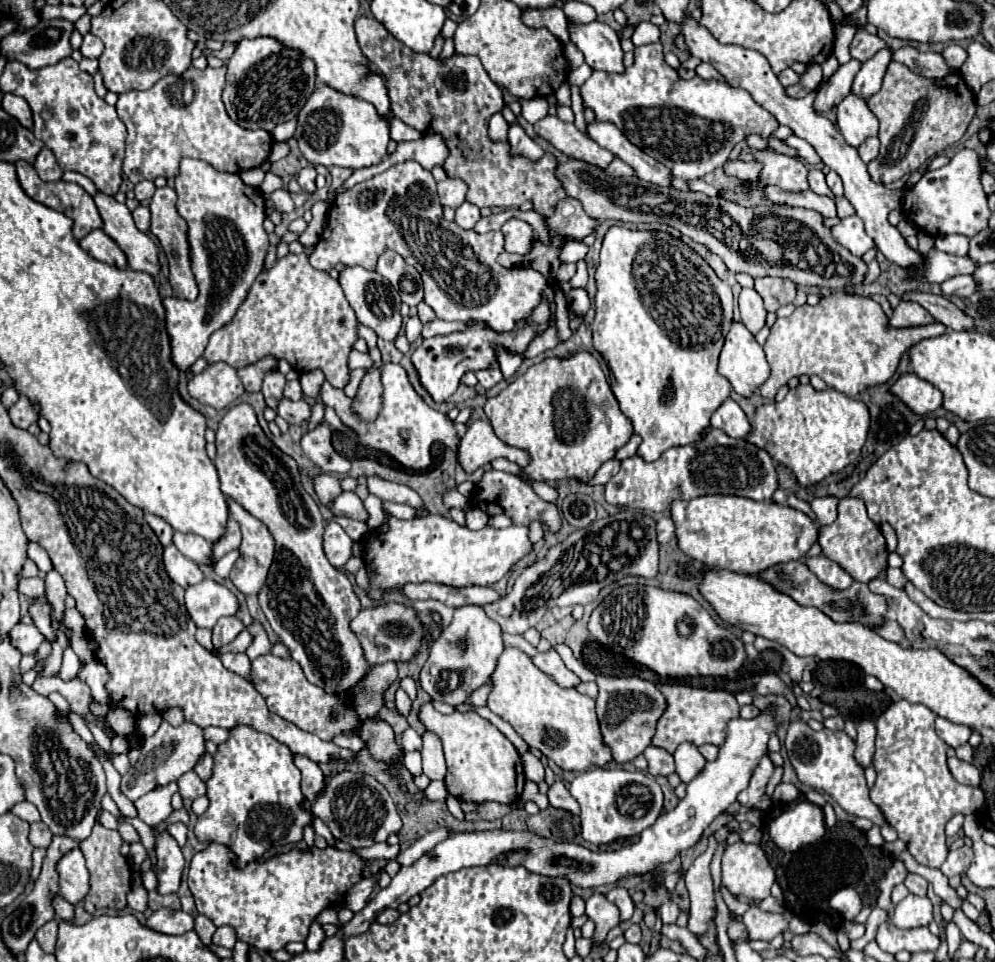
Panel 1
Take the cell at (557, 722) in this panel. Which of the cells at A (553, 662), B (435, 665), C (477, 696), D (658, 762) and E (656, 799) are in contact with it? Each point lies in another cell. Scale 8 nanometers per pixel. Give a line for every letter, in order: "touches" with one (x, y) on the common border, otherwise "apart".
A: touches (549, 676)
B: touches (494, 665)
C: touches (488, 693)
D: apart
E: touches (589, 768)

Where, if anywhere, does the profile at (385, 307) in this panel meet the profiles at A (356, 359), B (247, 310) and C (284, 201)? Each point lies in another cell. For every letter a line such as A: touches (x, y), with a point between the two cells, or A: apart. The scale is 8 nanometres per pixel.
A: apart
B: touches (348, 301)
C: apart

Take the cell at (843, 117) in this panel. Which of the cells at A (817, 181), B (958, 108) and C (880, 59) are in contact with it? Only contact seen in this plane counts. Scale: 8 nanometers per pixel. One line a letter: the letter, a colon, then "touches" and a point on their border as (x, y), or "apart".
A: apart
B: touches (874, 116)
C: touches (858, 96)

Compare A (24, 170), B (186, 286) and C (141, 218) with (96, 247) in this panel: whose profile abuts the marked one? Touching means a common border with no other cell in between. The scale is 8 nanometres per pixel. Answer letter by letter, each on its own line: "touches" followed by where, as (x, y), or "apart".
A: touches (90, 232)
B: apart
C: apart

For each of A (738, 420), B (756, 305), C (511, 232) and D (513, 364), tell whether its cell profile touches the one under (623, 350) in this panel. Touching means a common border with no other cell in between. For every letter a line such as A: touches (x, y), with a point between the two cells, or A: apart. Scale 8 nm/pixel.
A: touches (715, 410)
B: touches (747, 328)
C: apart
D: apart

